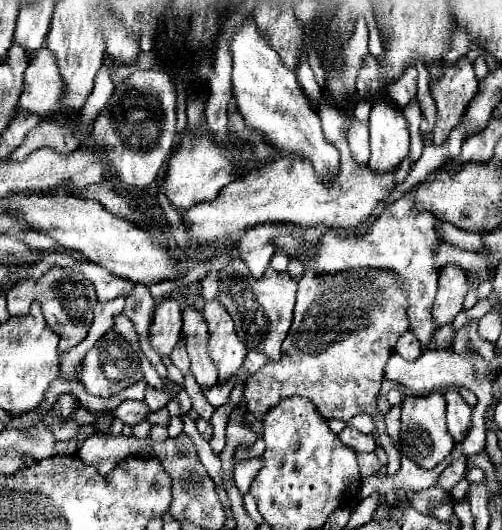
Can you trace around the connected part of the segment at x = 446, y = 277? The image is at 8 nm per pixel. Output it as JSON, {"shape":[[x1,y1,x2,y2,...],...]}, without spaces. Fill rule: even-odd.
{"shape":[[444,266,438,280,438,294,434,302,434,318,438,326,444,326,454,320,454,316,462,310,464,296,468,292,468,276,460,266]]}

